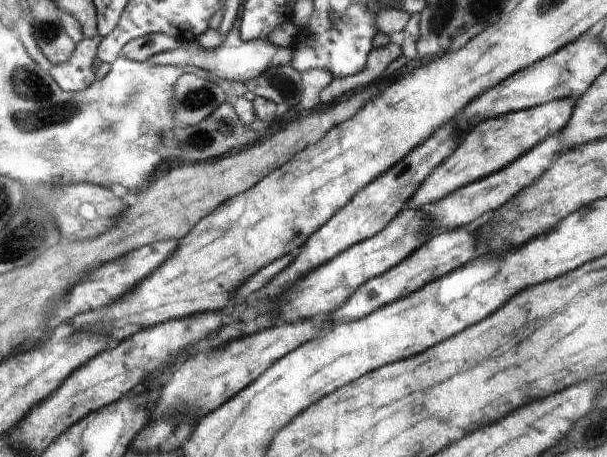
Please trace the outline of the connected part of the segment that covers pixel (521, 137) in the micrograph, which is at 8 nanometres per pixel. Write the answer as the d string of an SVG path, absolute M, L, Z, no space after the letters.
M575 99L546 102L530 109L493 117L473 126L454 153L426 178L418 192L410 198L407 208L424 210L457 189L513 164L519 157L565 128L573 114L574 103Z

